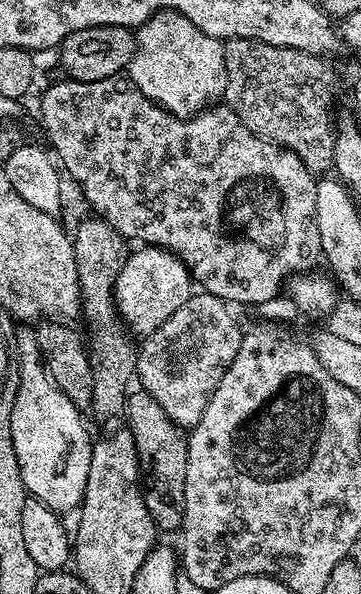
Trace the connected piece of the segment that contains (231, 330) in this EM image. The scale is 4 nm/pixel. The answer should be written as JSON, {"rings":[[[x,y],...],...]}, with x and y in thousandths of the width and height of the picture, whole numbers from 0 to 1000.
{"rings":[[[537,492],[432,559],[391,571],[380,641],[493,717],[532,721],[560,705],[576,673],[587,673],[609,640],[620,640],[620,626],[665,593],[676,556],[659,551],[637,522],[645,520],[593,495]]]}

